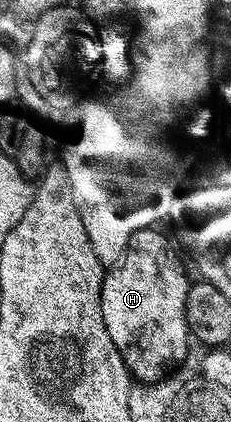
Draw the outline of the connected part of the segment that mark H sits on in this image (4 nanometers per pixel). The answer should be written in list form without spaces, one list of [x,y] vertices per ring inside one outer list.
[[[143,227],[129,237],[118,264],[103,276],[99,302],[105,329],[113,337],[128,372],[140,384],[164,378],[174,363],[186,357],[189,344],[184,309],[189,278],[170,241],[157,232],[155,227]]]

